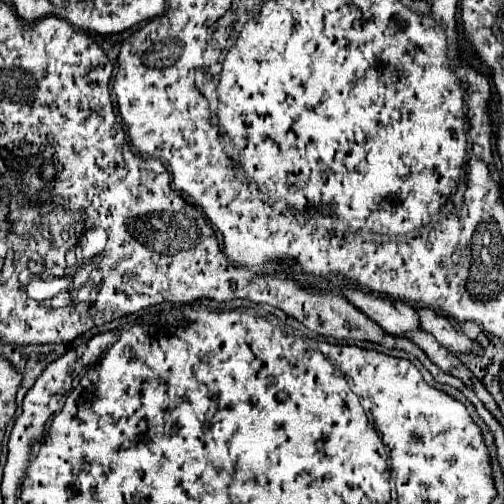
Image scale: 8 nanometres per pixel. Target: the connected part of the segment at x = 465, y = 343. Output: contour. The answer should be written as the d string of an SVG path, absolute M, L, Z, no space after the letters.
M415 308L417 316L421 316L421 330L429 332L435 336L435 340L445 346L449 352L453 354L461 354L461 352L477 352L481 354L483 348L467 338L461 330L461 324L453 318L441 316L437 312L433 312L431 308Z

